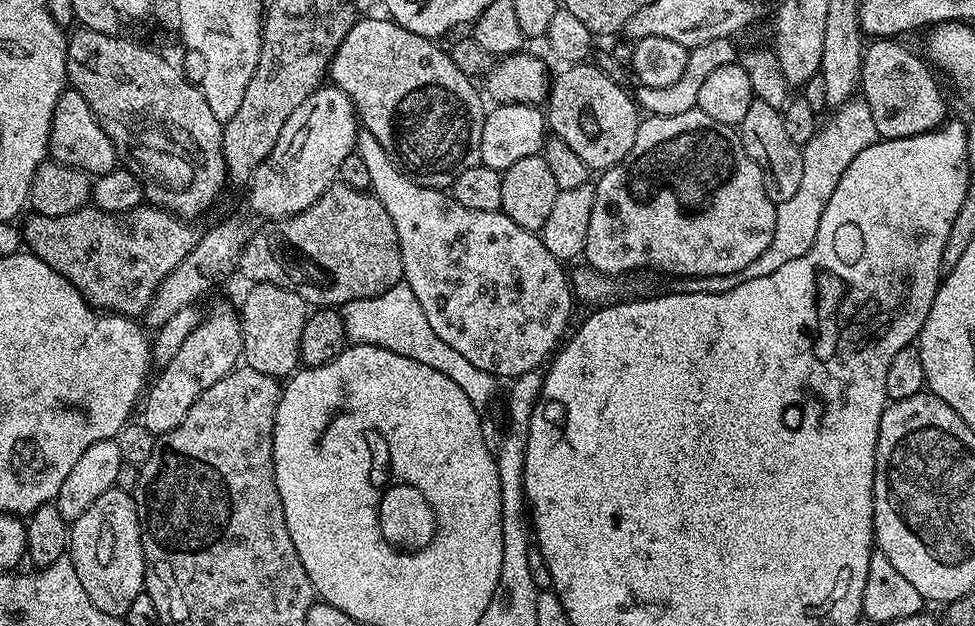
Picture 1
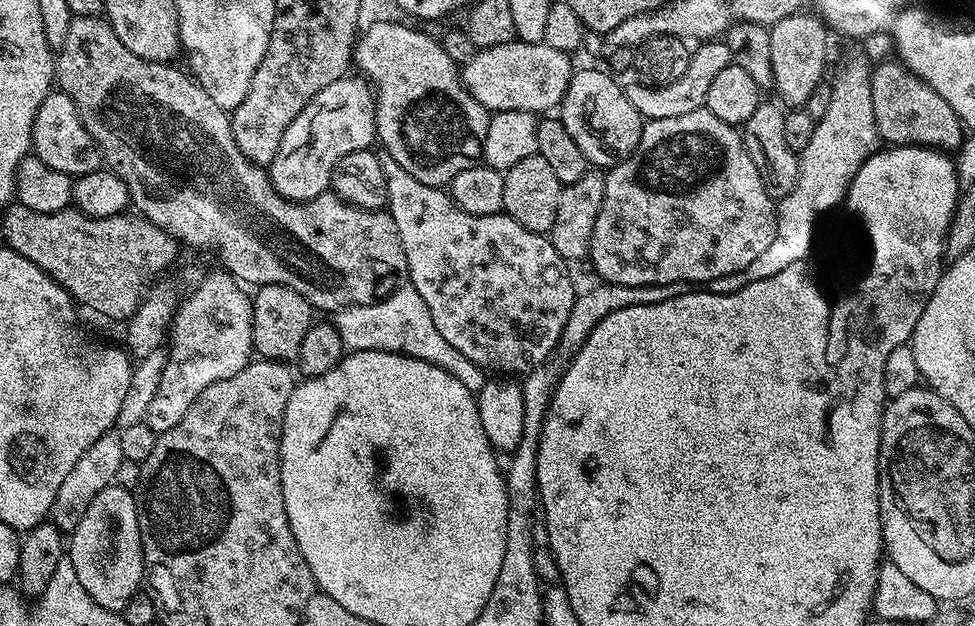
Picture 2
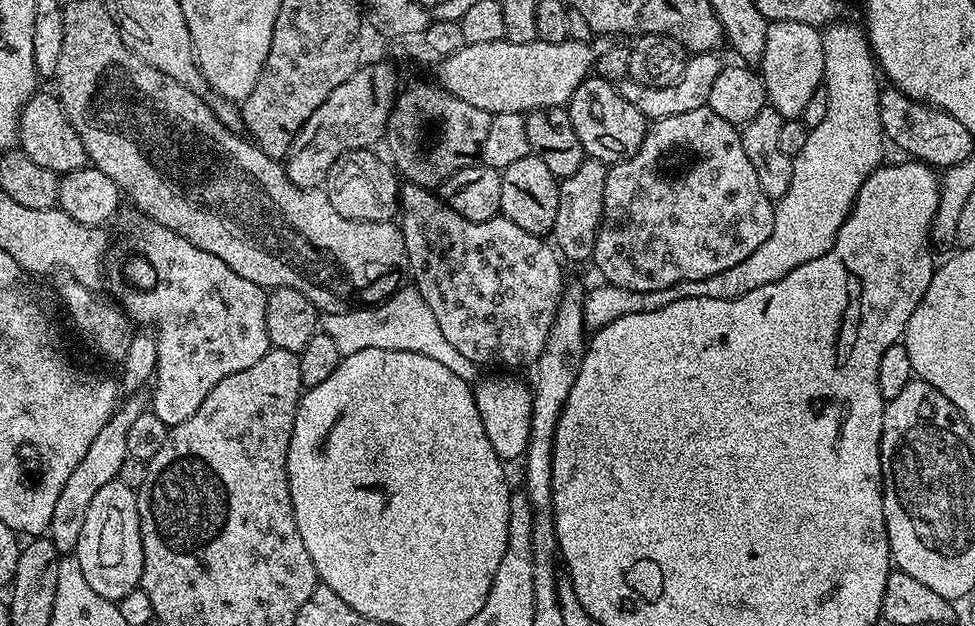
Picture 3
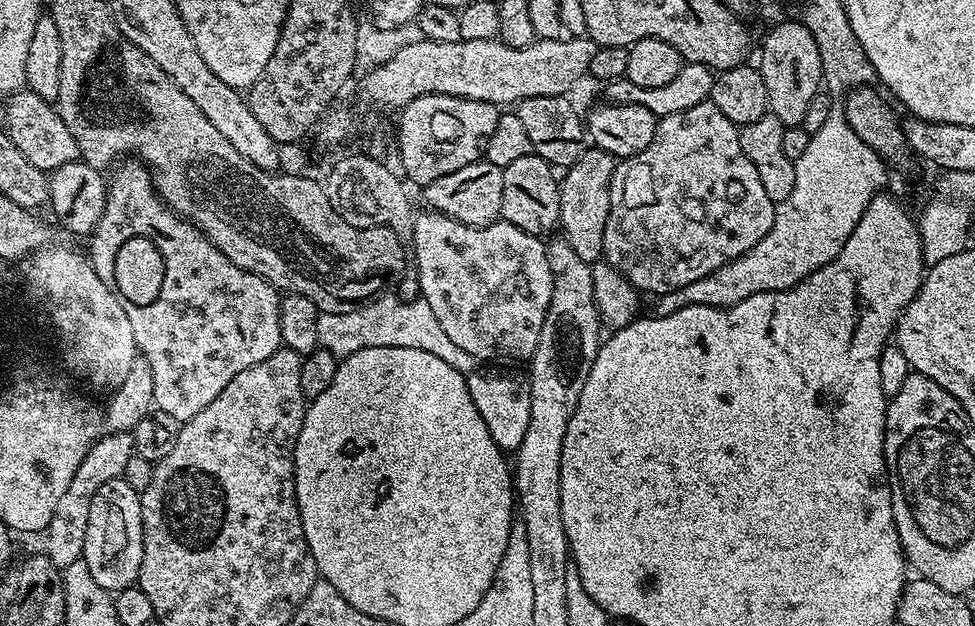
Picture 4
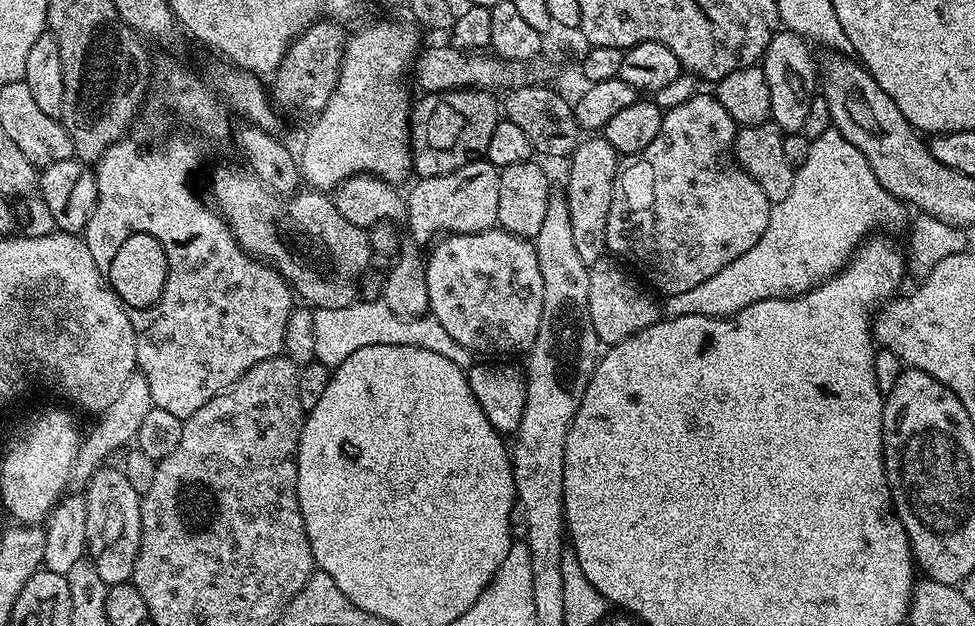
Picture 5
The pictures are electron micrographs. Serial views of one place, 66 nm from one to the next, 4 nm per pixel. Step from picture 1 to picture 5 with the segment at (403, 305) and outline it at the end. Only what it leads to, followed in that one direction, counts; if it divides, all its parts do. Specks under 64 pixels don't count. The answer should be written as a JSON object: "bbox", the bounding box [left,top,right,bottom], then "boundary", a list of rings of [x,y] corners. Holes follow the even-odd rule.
{"bbox":[314,298,474,370],"boundary":[[[380,298],[375,300],[357,299],[341,308],[317,308],[314,311],[314,354],[319,363],[335,370],[354,350],[362,346],[418,346],[422,350],[434,350],[442,358],[450,358],[465,370],[472,367],[474,354],[461,346],[431,314],[420,317],[399,317]]]}

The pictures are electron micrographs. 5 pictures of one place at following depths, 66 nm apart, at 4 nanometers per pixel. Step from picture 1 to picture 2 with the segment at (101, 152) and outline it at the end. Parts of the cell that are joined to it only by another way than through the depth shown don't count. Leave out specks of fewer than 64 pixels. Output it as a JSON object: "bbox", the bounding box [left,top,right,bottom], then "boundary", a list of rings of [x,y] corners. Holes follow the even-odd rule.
{"bbox":[32,90,102,178],"boundary":[[[59,90],[48,92],[42,106],[38,106],[32,127],[32,152],[46,162],[50,170],[62,170],[62,174],[73,178],[101,171],[102,168],[100,148],[94,138],[90,138],[90,130],[86,130],[78,114],[78,106],[74,106],[71,98]]]}

